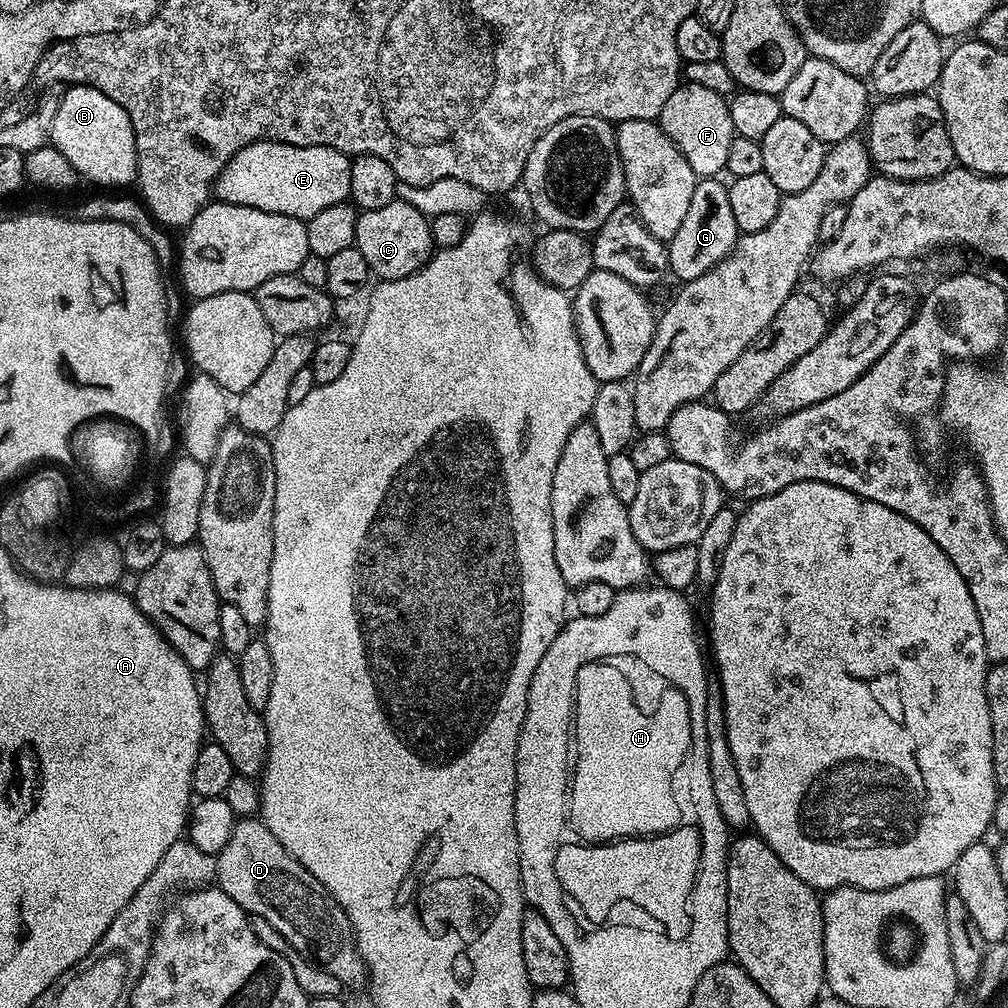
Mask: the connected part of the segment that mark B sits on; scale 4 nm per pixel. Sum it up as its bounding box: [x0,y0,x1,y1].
[50,84,136,184]

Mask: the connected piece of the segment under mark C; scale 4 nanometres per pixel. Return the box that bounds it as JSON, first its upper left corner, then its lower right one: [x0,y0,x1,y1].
[355,200,433,280]

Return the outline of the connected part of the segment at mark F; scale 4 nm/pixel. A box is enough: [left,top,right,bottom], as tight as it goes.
[658,82,737,178]

